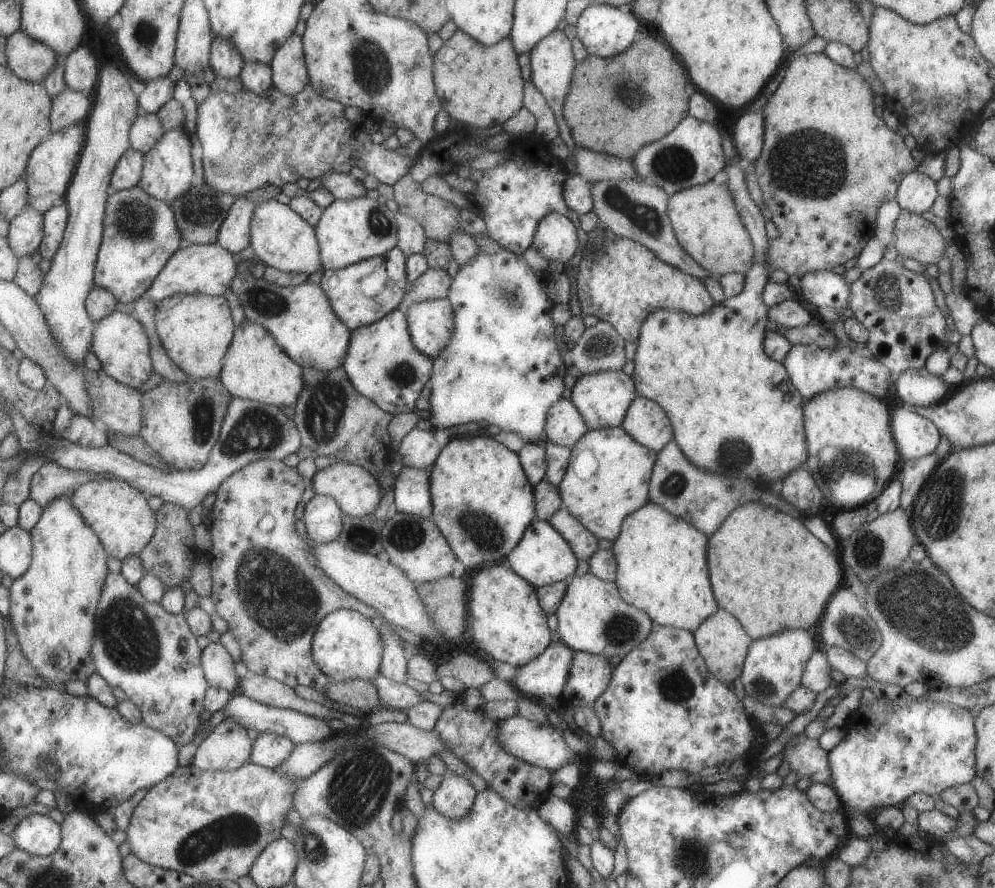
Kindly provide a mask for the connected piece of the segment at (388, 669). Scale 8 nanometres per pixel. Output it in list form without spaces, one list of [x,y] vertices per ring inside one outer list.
[[[381,615],[371,620],[379,631],[382,640],[382,653],[380,662],[380,674],[387,680],[403,683],[408,678],[406,652],[401,648],[399,636],[389,626],[388,621],[383,620]]]

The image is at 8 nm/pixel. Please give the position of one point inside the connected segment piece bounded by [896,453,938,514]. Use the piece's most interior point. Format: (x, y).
(913, 473)

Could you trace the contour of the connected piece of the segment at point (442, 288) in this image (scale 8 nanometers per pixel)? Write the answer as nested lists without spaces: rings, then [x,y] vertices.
[[[427,269],[416,278],[406,292],[407,306],[424,300],[445,299],[450,287],[450,278],[443,269]]]

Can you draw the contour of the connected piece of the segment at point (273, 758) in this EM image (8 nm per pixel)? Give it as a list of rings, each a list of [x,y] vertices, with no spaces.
[[[269,731],[260,732],[251,743],[249,762],[275,769],[287,760],[294,746],[287,737]]]

